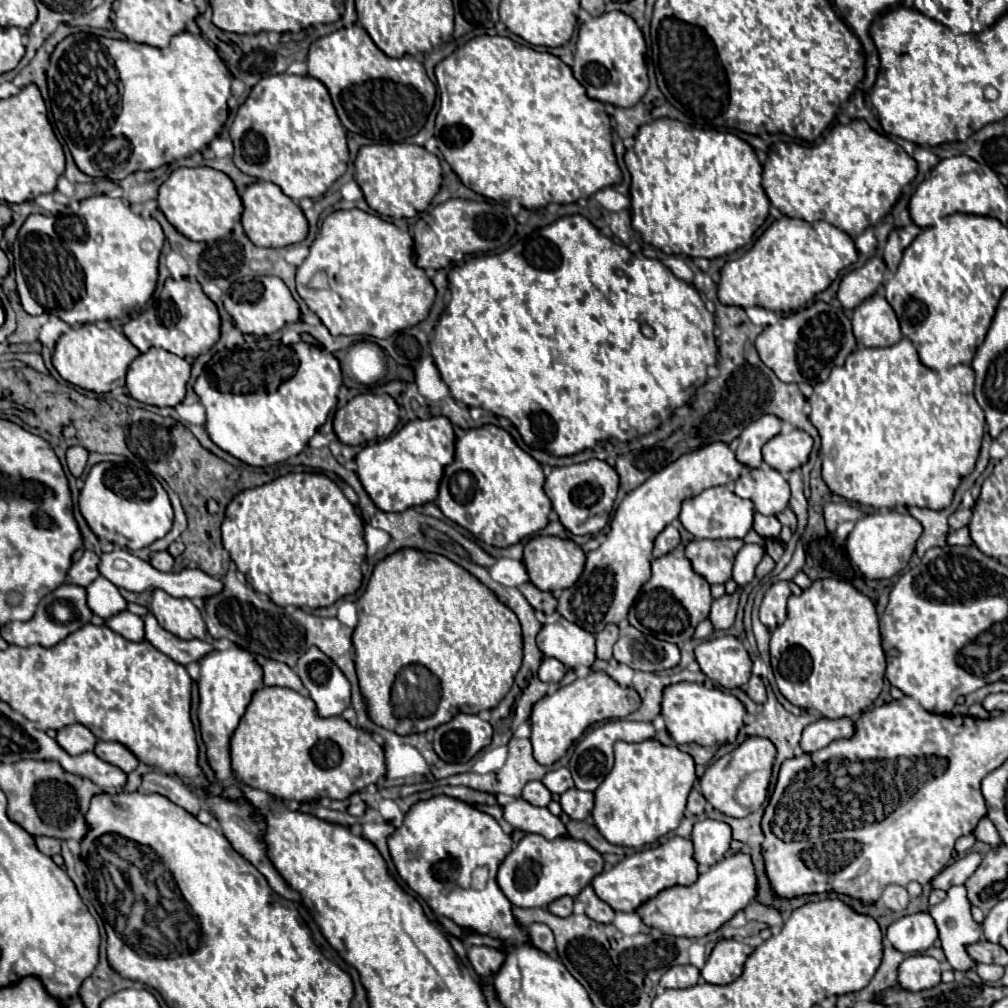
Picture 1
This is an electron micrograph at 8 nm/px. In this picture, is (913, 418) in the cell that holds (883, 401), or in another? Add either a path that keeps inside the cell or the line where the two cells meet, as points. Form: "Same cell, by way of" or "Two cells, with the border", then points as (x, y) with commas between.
Same cell, by way of (905, 398)

